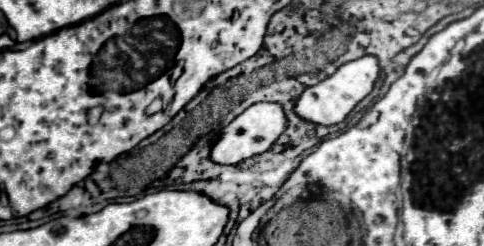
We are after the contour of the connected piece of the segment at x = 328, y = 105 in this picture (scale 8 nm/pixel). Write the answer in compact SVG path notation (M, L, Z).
M367 55L367 57L355 59L355 61L349 61L349 63L341 65L331 77L323 79L321 83L317 83L313 87L307 87L295 103L295 113L301 119L315 123L315 125L337 125L353 111L353 107L363 97L367 97L371 93L377 77L379 77L379 65L377 65L375 57Z

